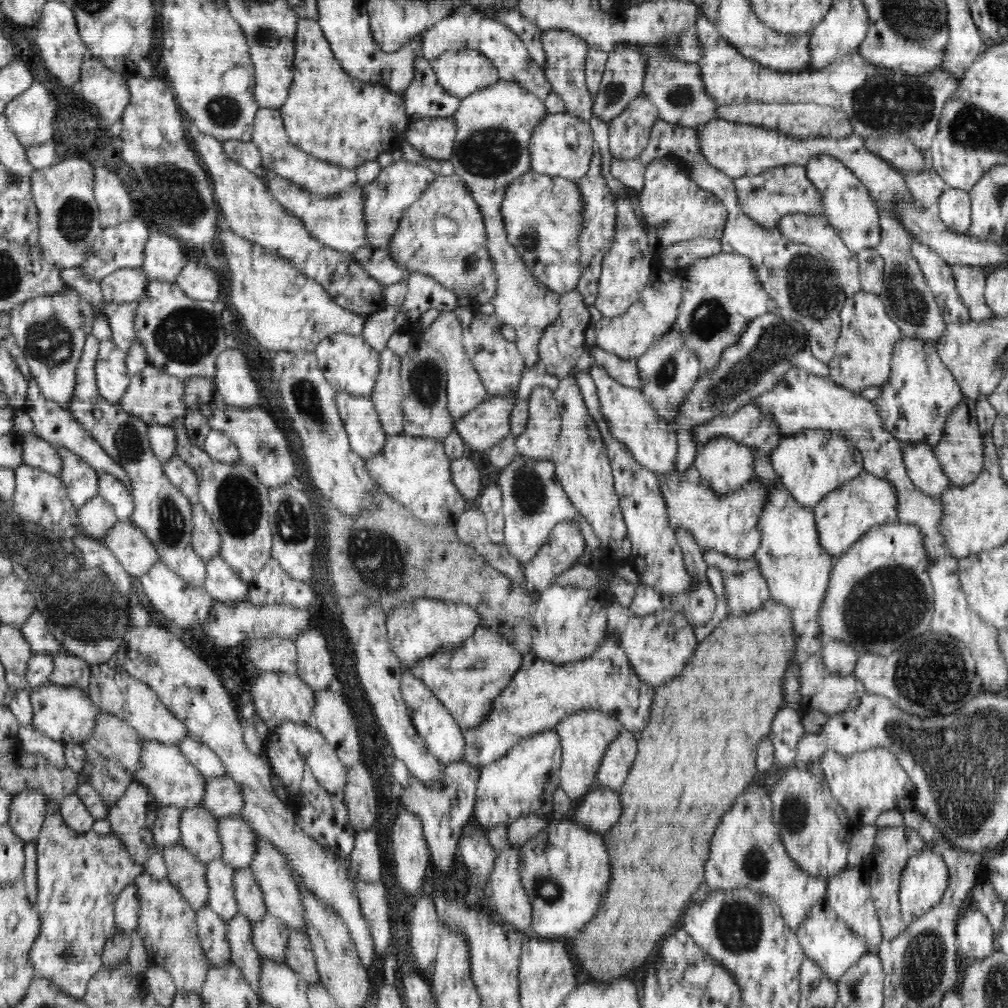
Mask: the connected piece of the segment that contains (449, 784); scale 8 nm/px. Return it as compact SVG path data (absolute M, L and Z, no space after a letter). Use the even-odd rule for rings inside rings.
M465 759L445 765L443 774L444 788L431 790L417 779L412 779L412 786L406 790L397 790L402 795L405 812L413 813L420 818L423 832L431 853L431 861L446 878L454 876L454 855L457 855L457 843L463 832L463 828L469 822L473 814L478 779L482 766L476 766L466 762Z

